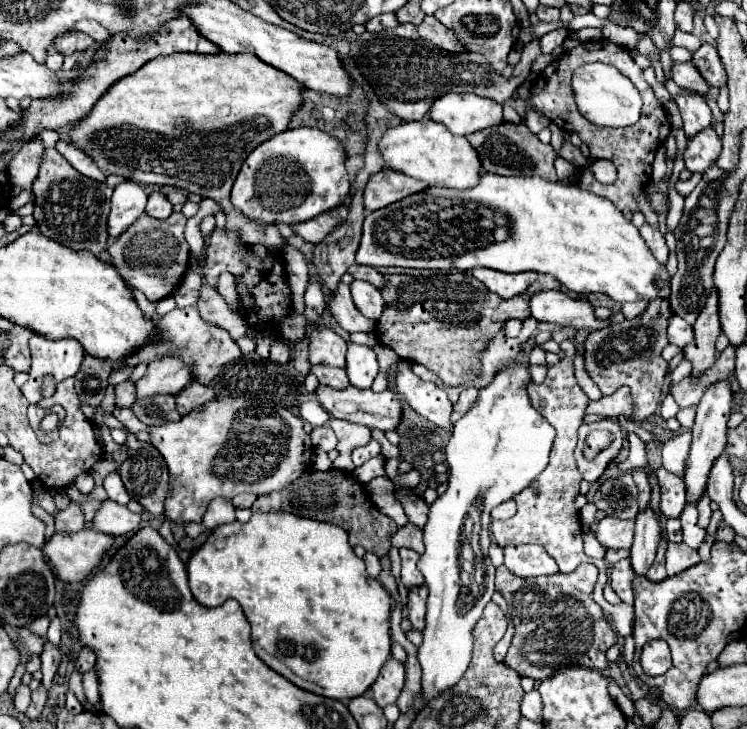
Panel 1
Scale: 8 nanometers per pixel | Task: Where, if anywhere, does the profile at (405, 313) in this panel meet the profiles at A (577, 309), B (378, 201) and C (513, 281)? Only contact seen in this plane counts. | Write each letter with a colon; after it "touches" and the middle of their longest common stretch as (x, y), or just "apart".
A: touches (528, 306)
B: apart
C: touches (491, 291)

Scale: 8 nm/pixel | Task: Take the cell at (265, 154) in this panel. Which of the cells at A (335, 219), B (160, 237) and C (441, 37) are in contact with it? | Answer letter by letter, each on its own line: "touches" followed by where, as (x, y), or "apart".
A: touches (319, 214)
B: apart
C: apart

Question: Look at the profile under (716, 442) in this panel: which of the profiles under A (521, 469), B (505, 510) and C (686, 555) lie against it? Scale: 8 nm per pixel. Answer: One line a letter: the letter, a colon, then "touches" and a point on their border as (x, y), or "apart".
A: apart
B: apart
C: apart

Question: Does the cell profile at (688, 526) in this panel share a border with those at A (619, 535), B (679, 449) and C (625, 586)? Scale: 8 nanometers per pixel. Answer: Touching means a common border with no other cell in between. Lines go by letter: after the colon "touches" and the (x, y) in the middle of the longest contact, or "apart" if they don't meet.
A: apart
B: apart
C: apart

